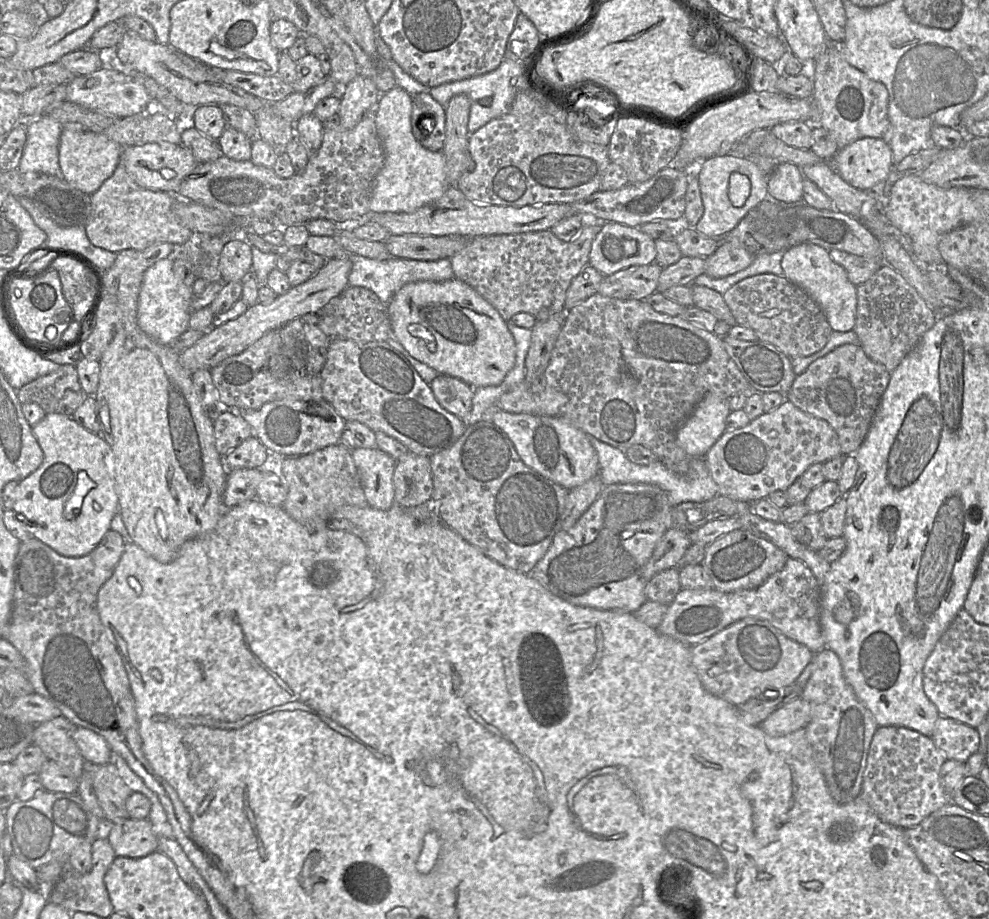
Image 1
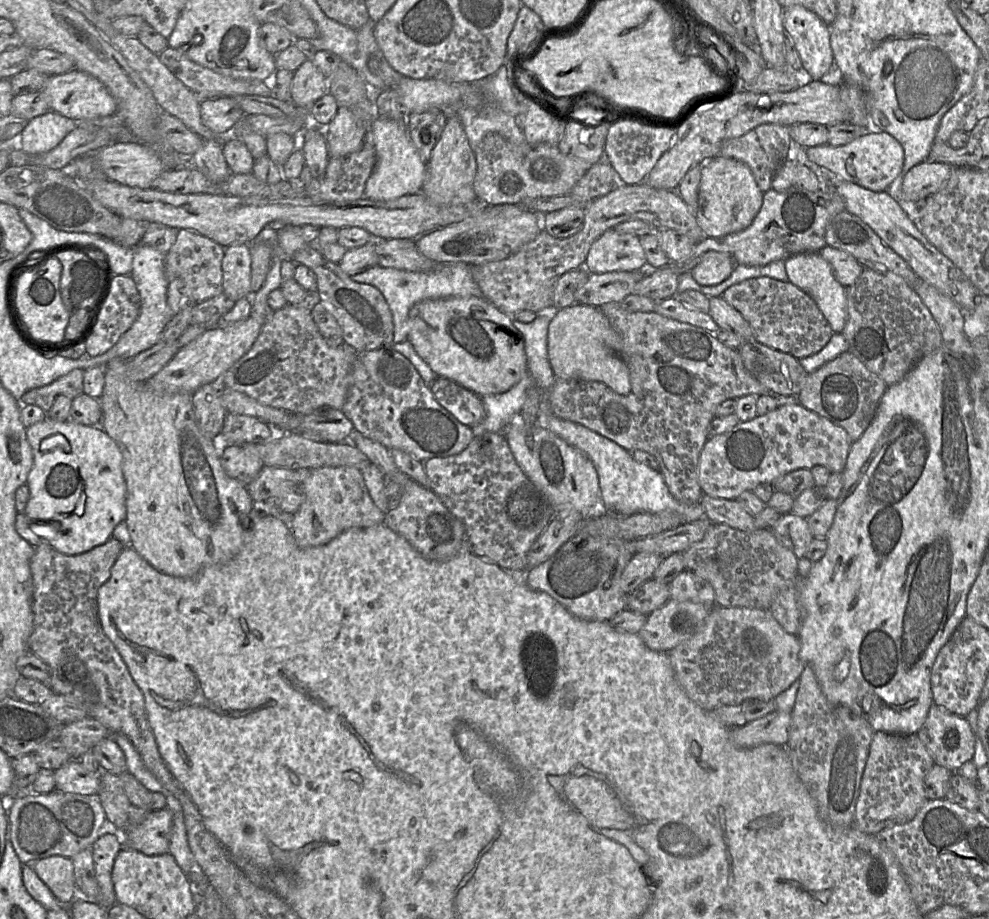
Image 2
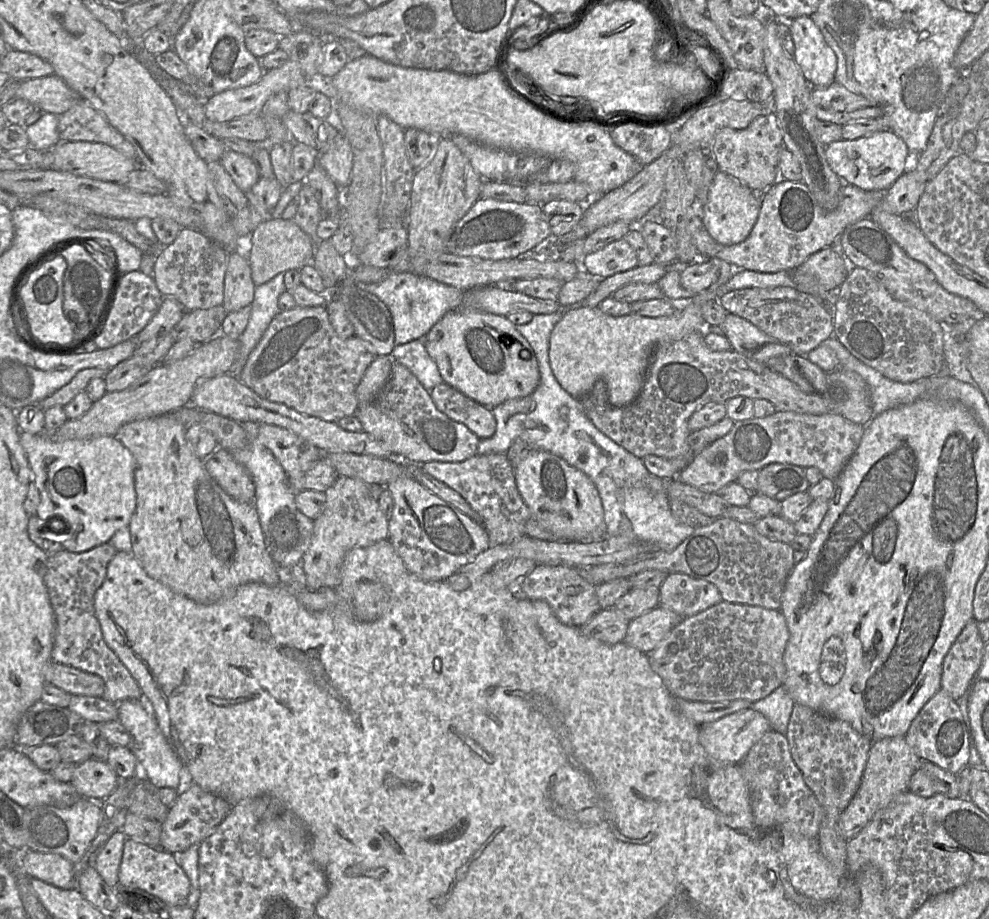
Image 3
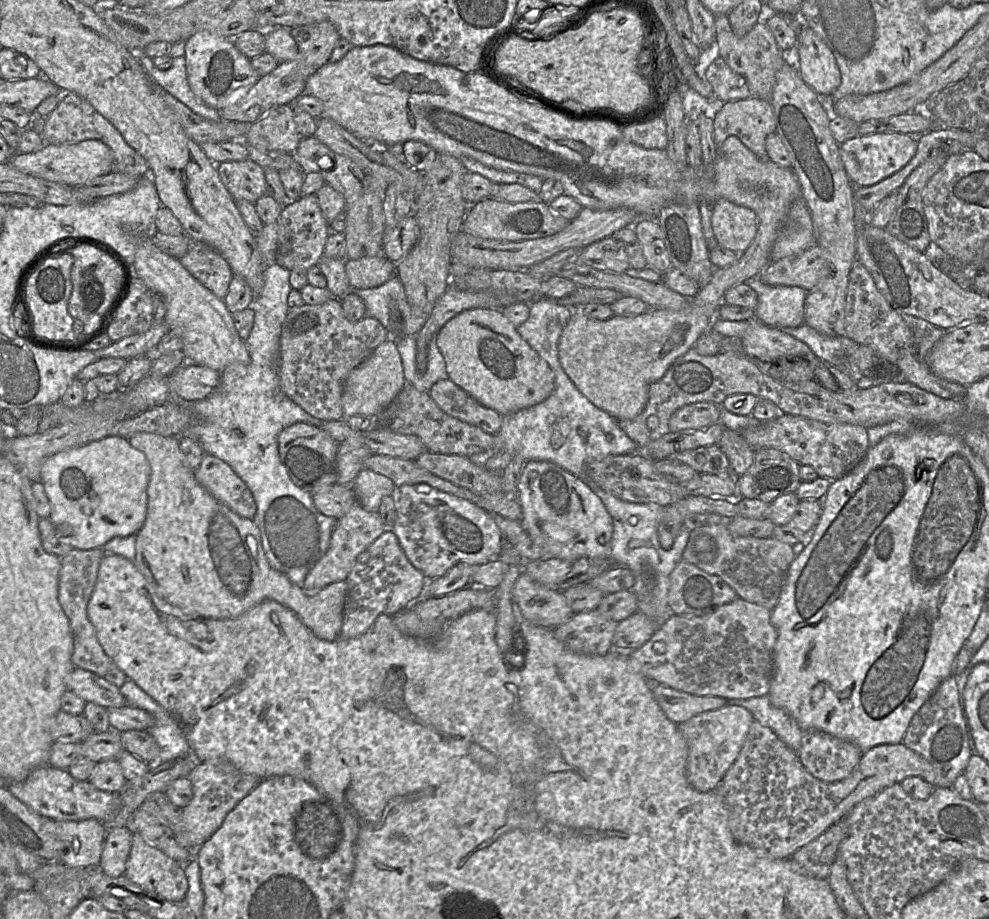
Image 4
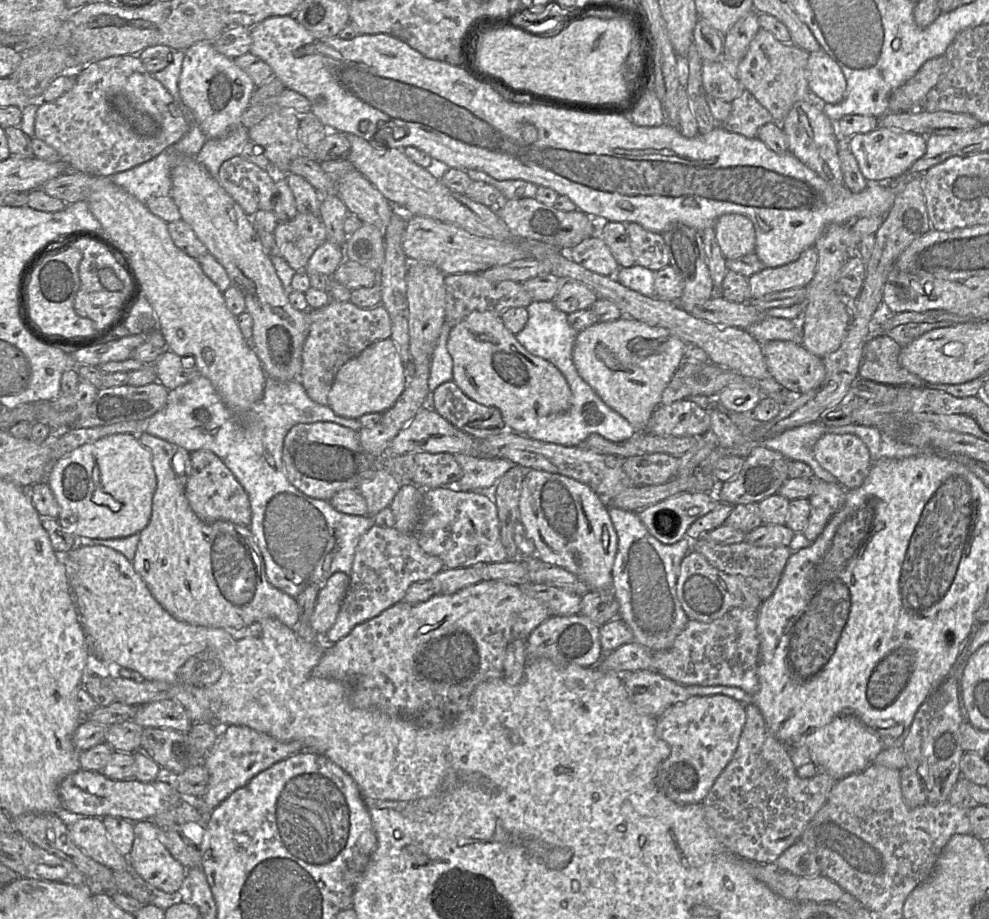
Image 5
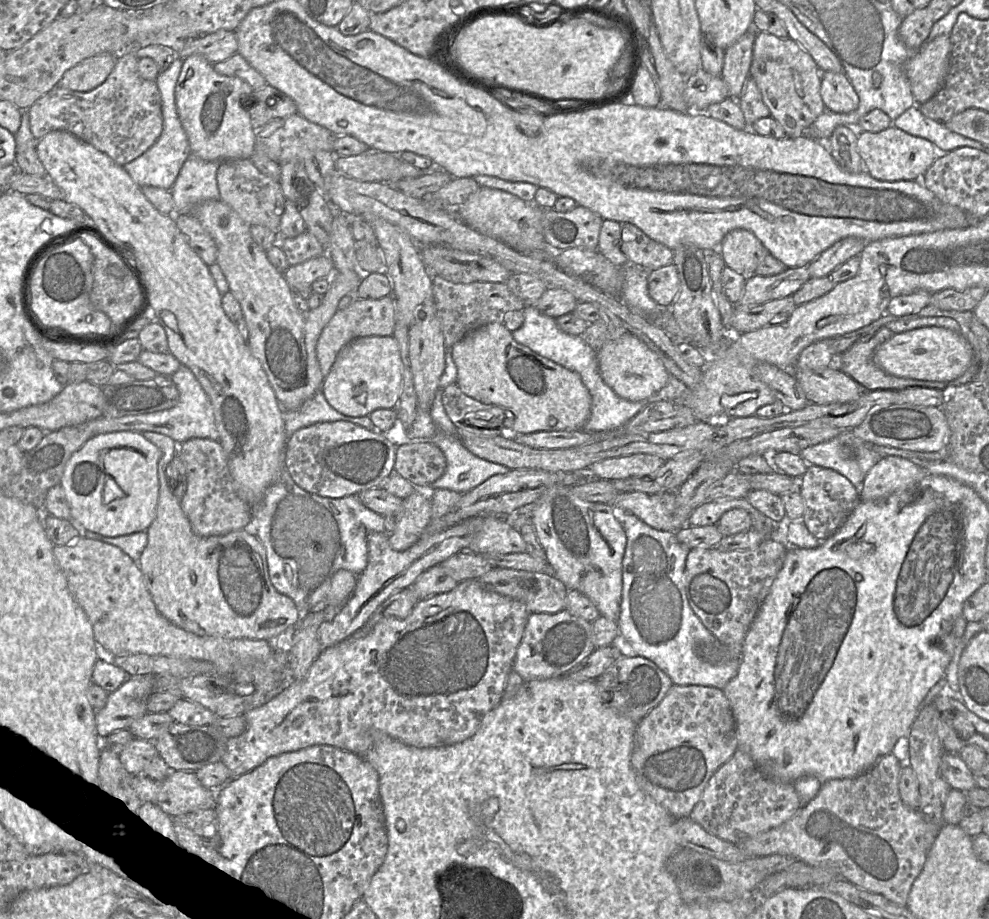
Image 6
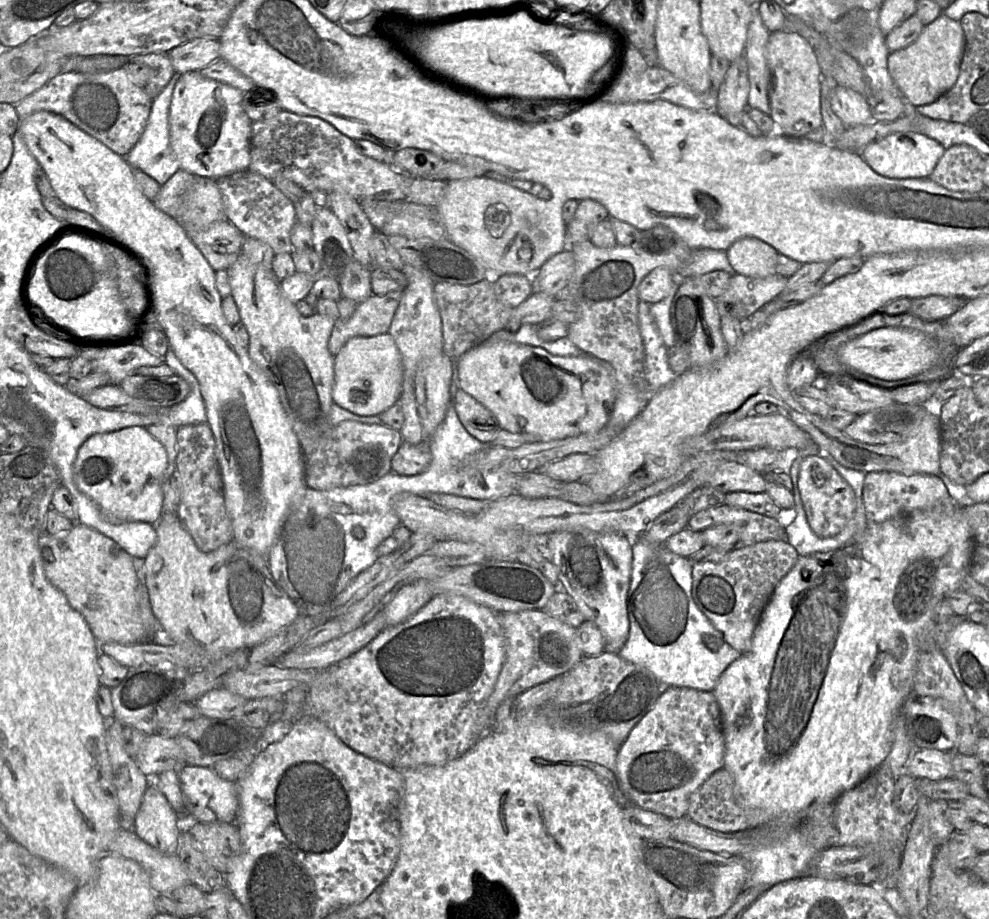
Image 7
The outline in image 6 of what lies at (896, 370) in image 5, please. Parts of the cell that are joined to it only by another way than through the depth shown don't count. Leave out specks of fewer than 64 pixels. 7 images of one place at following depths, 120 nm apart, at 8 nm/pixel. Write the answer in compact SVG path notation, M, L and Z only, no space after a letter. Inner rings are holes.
M887 326L881 327L869 338L853 344L836 359L835 367L852 377L863 389L902 390L908 387L925 387L944 390L949 382L918 380L891 375L874 362L876 349L893 336Z

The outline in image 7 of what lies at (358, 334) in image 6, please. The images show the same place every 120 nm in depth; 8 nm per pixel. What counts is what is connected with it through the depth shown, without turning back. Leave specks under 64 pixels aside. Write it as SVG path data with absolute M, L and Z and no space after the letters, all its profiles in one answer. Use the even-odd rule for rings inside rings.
M402 291L390 292L383 296L372 295L356 305L353 315L348 320L337 319L328 341L331 355L337 355L351 338L388 333Z

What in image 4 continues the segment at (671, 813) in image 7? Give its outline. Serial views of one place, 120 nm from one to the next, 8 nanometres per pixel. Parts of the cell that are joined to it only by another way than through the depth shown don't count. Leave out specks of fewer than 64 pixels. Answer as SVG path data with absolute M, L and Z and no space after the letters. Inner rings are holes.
M727 705L699 713L678 724L688 747L687 781L695 790L705 793L717 788L737 759L754 720L752 713L745 707Z

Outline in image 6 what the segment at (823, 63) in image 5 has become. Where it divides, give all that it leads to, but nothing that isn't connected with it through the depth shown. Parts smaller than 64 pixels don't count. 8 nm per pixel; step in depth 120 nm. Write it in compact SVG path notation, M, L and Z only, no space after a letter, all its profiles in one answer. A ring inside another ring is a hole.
M822 72L820 95L825 109L835 113L849 113L859 105L859 97L844 72Z

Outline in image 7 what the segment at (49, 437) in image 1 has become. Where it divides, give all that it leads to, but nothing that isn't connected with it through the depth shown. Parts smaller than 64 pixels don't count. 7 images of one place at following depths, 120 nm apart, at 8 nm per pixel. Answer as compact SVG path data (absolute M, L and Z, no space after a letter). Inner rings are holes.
M132 426L90 436L79 448L73 466L78 489L94 501L110 522L146 522L155 526L162 514L164 474L168 466L165 447L146 427Z

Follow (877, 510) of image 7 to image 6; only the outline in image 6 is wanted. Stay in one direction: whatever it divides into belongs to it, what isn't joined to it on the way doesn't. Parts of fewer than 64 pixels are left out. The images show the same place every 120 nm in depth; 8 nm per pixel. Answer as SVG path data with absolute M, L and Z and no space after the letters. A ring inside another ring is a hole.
M884 456L867 473L860 488L861 501L881 502L924 479L926 469L908 459Z

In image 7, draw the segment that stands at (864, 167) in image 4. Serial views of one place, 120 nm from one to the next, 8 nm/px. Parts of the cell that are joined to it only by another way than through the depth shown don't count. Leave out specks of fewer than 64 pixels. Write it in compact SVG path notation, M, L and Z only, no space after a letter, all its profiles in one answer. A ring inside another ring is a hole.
M898 132L868 144L860 155L879 175L888 178L927 178L933 172L945 148L936 140L920 133Z

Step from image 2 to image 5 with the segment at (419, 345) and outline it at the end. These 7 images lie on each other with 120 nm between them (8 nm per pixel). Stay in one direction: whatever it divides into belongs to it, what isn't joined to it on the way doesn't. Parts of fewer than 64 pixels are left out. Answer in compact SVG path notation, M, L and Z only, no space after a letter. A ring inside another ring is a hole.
M478 311L470 313L451 328L447 350L453 360L453 382L473 401L495 409L510 432L526 435L540 419L563 413L570 407L571 390L563 374L549 361L527 351L505 327L499 314Z

